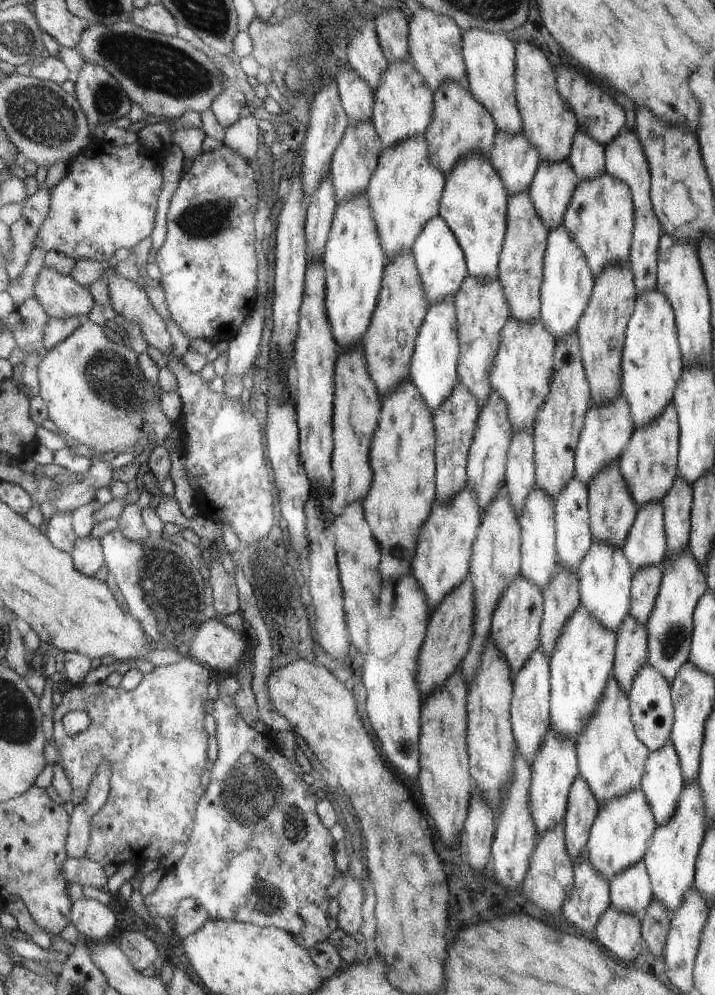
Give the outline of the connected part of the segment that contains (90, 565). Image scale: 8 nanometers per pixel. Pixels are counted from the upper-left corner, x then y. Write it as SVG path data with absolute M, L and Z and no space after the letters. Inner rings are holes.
M92 536L77 537L74 542L72 559L76 570L93 577L105 565L100 539Z

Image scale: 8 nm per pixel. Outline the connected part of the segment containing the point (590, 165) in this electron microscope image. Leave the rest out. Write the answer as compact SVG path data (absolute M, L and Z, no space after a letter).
M578 130L568 162L578 180L592 179L605 171L605 146Z

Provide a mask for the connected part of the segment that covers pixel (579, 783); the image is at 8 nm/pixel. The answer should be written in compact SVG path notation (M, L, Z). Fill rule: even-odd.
M580 776L575 778L567 802L565 826L565 845L572 860L586 853L587 840L592 823L599 811L599 804L588 783Z

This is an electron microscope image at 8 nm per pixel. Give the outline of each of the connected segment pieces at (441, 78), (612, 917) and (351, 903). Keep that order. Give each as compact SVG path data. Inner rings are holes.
M421 7L418 12L407 15L409 59L414 63L416 70L420 71L420 76L427 82L428 88L435 93L448 80L464 84L466 68L464 68L462 29L456 26L456 22L450 16L436 14L430 8Z
M611 906L604 911L595 930L596 938L600 940L600 944L606 946L622 962L632 962L640 954L642 948L647 948L642 937L641 920L637 916L616 910Z
M350 872L342 874L343 886L336 897L340 906L337 917L340 928L354 937L362 929L364 918L362 918L362 904L364 894L358 880L352 878Z

